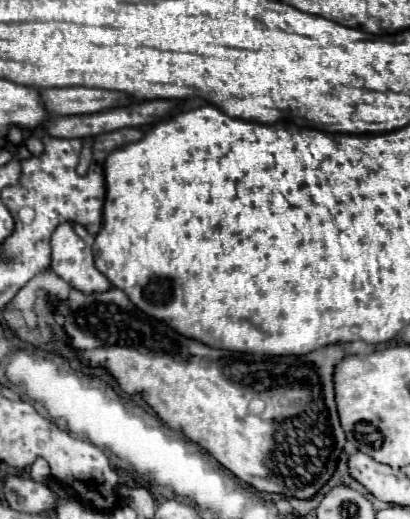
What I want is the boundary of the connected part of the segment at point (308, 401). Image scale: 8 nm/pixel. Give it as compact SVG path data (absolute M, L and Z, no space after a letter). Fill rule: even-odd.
M110 288L106 292L92 292L92 294L86 294L86 292L80 292L80 290L70 290L70 296L66 300L60 300L56 298L54 294L48 296L48 302L50 306L54 308L54 316L62 316L62 326L70 338L70 346L72 350L76 352L76 356L82 360L84 366L88 368L104 368L108 370L122 392L126 394L140 394L142 400L172 428L172 430L178 430L182 432L186 438L190 438L192 442L200 444L204 450L208 450L224 468L228 468L232 474L236 474L242 482L254 486L256 490L260 492L276 492L276 494L284 494L286 498L312 498L332 476L334 468L336 468L336 462L338 462L338 456L342 454L342 448L344 448L344 442L346 442L346 436L344 436L344 430L340 426L340 420L338 420L338 412L336 412L336 402L334 402L334 368L336 364L346 356L344 352L344 346L342 344L328 344L324 348L318 348L306 356L258 356L258 354L242 354L242 352L228 352L228 350L216 350L216 348L210 348L198 340L190 340L190 338L184 338L180 336L178 332L174 332L170 326L162 324L160 320L156 318L150 318L146 314L142 314L142 310L138 310L130 300L128 296L120 290L120 288ZM252 400L262 400L264 402L264 410L260 414L254 414L250 412L250 402Z

